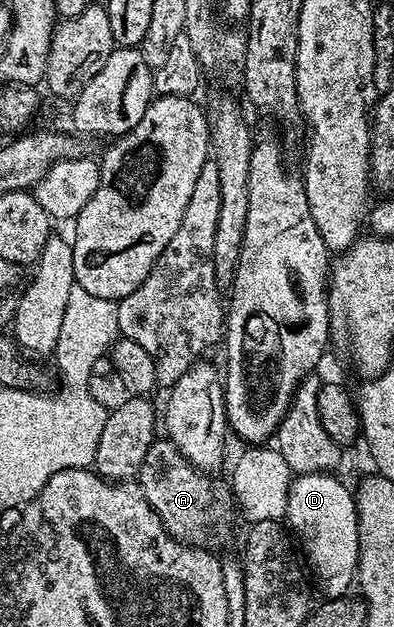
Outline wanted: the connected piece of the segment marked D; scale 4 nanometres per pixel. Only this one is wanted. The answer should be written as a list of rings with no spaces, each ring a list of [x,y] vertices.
[[[328,472],[321,474],[297,475],[290,485],[289,498],[286,501],[285,517],[289,527],[300,536],[306,556],[312,566],[311,573],[315,574],[318,586],[325,599],[345,597],[350,586],[353,587],[357,577],[359,558],[359,528],[358,528],[358,507],[354,502],[353,491],[350,491]]]

